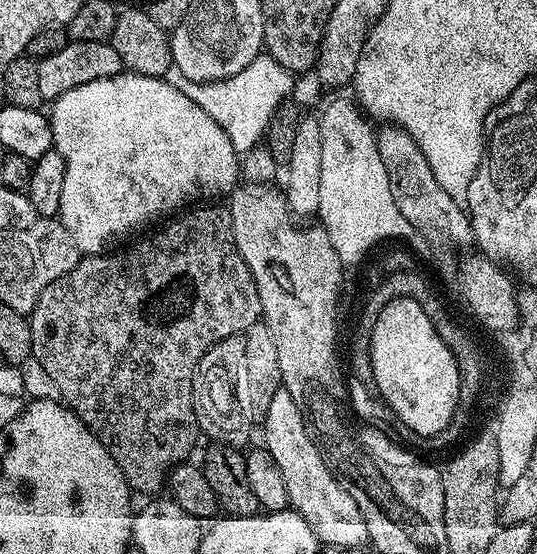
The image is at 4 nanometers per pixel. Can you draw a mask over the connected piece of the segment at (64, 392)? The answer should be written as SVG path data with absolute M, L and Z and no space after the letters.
M205 204L200 208L190 209L188 213L181 216L186 216L186 218L171 223L166 230L143 239L138 246L133 246L130 250L123 251L122 254L106 252L82 257L81 261L75 264L75 268L67 272L67 276L59 276L59 280L43 288L43 296L39 296L32 314L28 315L33 341L32 357L37 358L43 370L51 376L51 380L55 382L55 388L59 388L64 405L75 411L86 428L103 444L103 448L111 452L115 464L119 464L119 472L123 472L127 480L130 491L137 493L138 490L141 494L149 494L145 496L160 495L157 493L161 488L163 490L172 468L184 463L190 457L188 454L192 452L197 438L199 439L197 417L193 407L193 372L197 369L199 360L216 342L236 334L244 334L250 326L258 325L262 317L261 301L259 292L255 288L255 280L243 256L239 256L237 245L233 243L229 211L224 205L217 205L221 204Z

